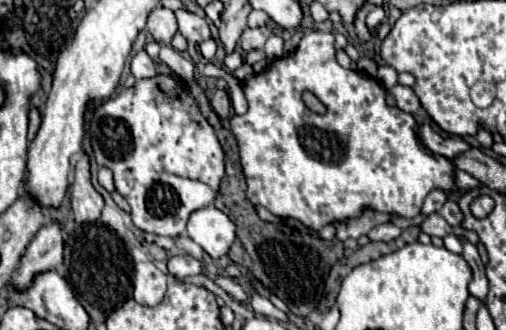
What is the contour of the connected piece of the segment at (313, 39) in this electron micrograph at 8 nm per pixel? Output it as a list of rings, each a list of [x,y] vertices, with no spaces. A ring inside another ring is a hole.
[[[312,30],[312,32],[306,32],[304,38],[300,40],[296,52],[292,54],[286,54],[282,58],[276,58],[268,64],[268,68],[260,74],[254,74],[250,80],[244,82],[244,94],[246,94],[246,100],[248,100],[248,112],[244,116],[232,116],[230,120],[230,131],[236,140],[238,140],[238,148],[240,148],[240,160],[242,160],[242,168],[244,168],[244,176],[246,176],[246,182],[248,182],[248,200],[256,206],[264,206],[266,210],[270,210],[272,214],[280,216],[280,218],[294,218],[294,220],[300,220],[302,224],[306,224],[308,228],[312,230],[322,230],[324,226],[332,224],[332,222],[342,222],[342,220],[348,220],[348,218],[354,218],[358,216],[364,208],[372,208],[372,210],[378,210],[378,212],[396,212],[398,216],[404,216],[404,218],[414,218],[420,214],[420,208],[422,208],[422,202],[426,198],[426,194],[434,188],[440,188],[444,192],[454,192],[454,166],[448,158],[440,158],[432,152],[426,152],[424,146],[420,146],[420,140],[416,138],[416,130],[418,130],[418,122],[414,120],[412,114],[408,112],[402,112],[400,108],[390,108],[386,104],[386,92],[384,92],[384,86],[370,78],[368,74],[362,74],[362,72],[356,72],[356,70],[346,70],[342,68],[338,62],[336,62],[336,50],[334,50],[334,34],[332,32],[320,32],[320,30]],[[304,90],[310,90],[326,108],[328,112],[326,114],[314,114],[312,110],[308,110],[304,106],[304,100],[302,100],[302,92]]]

